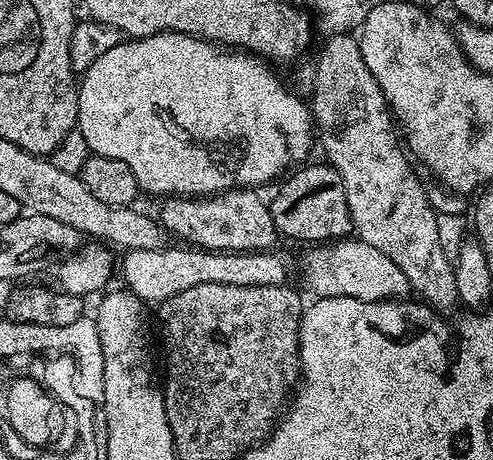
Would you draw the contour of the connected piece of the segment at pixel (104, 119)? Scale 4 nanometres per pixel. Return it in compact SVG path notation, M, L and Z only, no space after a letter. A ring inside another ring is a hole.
M166 32L153 34L150 38L122 40L115 48L103 52L103 56L99 56L99 60L95 60L95 64L91 64L91 68L80 75L76 129L80 130L83 140L87 140L92 153L111 156L111 160L123 160L123 164L135 172L137 185L143 188L144 193L146 190L149 194L161 194L160 196L212 196L225 190L257 188L260 187L260 182L276 183L282 175L308 159L305 157L308 156L309 149L315 146L315 123L310 103L306 99L304 102L295 91L288 90L284 80L272 69L276 70L266 59L255 54L234 52L204 38L194 38L192 34Z

